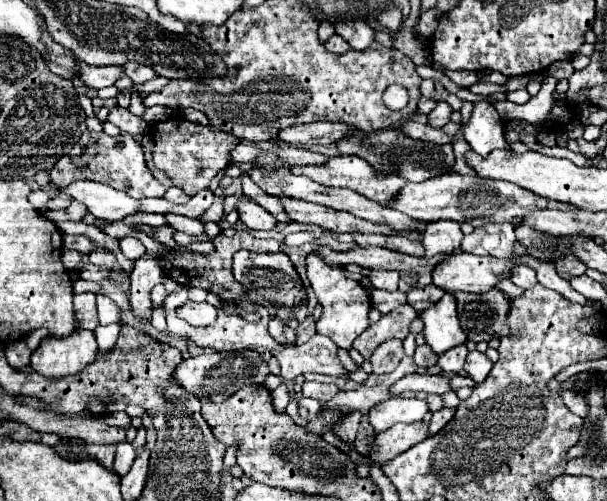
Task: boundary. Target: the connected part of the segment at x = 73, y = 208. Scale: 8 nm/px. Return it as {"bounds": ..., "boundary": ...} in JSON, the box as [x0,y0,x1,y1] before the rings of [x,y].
{"bounds":[46,202,86,222],"boundary":[[[72,202],[68,208],[60,210],[60,212],[48,212],[46,218],[50,218],[52,222],[62,222],[62,220],[72,220],[72,222],[80,222],[86,214],[86,208],[80,202]]]}

